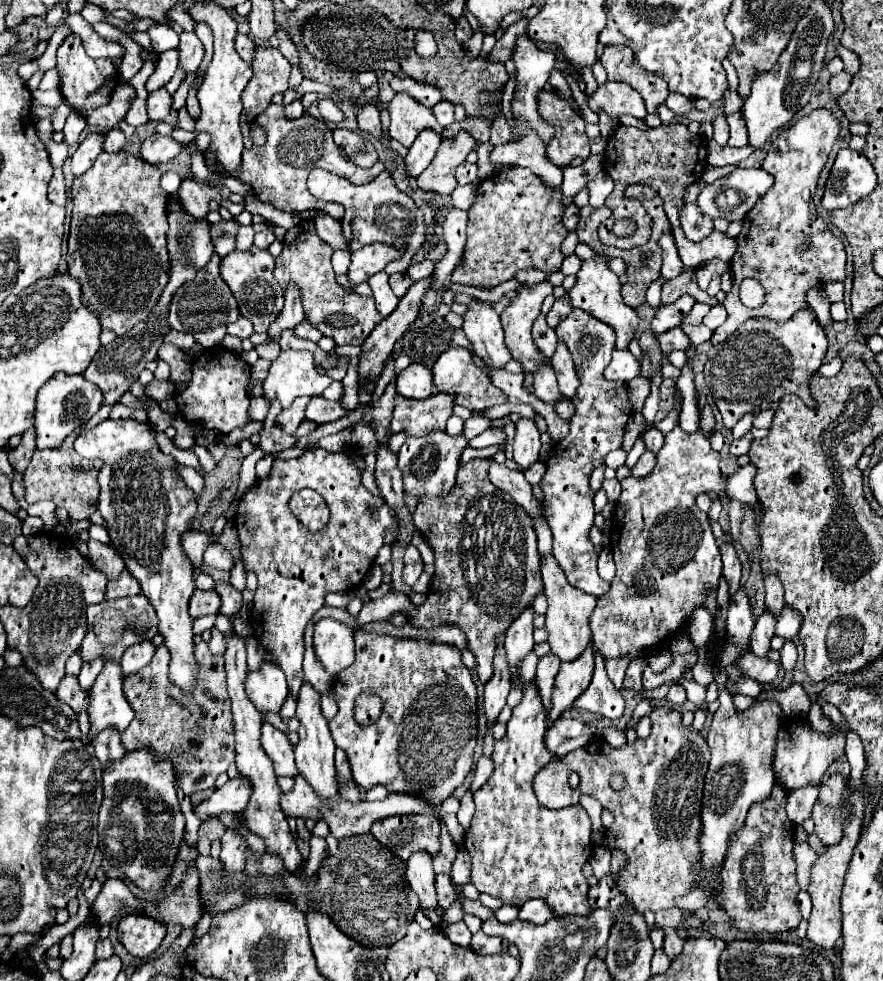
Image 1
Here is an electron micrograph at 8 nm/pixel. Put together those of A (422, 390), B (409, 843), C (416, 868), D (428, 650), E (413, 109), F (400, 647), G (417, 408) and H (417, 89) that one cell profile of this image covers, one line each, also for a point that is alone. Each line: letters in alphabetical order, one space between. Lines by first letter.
A
B
C
D F
E
G
H

